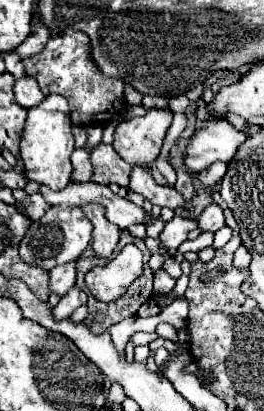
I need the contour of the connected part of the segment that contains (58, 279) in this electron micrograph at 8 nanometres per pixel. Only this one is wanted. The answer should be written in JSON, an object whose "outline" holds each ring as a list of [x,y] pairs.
{"outline":[[[76,261],[58,265],[50,271],[50,287],[60,297],[68,291],[68,287],[74,287],[74,283],[76,283]]]}

